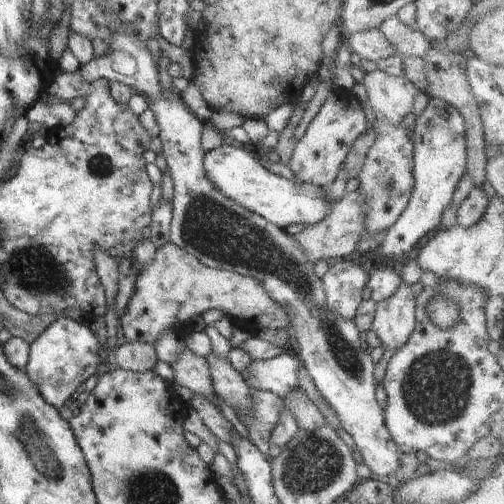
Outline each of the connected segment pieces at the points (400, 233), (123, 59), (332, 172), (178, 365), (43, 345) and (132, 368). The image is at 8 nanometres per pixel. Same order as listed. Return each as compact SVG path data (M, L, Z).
M429 99L426 109L416 120L412 138L414 186L408 206L396 224L387 228L384 242L380 245L380 252L388 260L402 260L410 256L424 236L442 227L442 212L452 203L454 190L466 170L466 122L451 104Z
M126 28L114 30L108 50L89 63L80 64L79 68L84 82L94 82L98 78L118 81L148 99L159 129L162 154L174 181L169 241L211 269L234 271L260 282L276 306L286 310L294 353L303 362L321 396L335 411L341 427L354 439L372 477L394 482L401 452L386 430L384 411L376 401L375 362L353 320L344 320L326 308L324 284L314 273L314 264L302 252L300 242L294 242L285 229L238 206L212 186L204 172L205 152L201 140L207 122L192 114L179 92L162 88L158 62L148 46L134 34Z
M336 87L310 121L303 137L297 141L287 166L298 181L318 184L324 189L330 188L350 147L366 128L366 115L354 91Z
M184 343L182 352L178 354L176 362L170 362L170 368L174 370L174 378L177 383L190 388L196 394L200 394L212 405L216 404L216 394L214 394L215 390L212 386L208 362L204 357L194 354L186 346L186 343Z
M70 317L54 320L29 345L29 361L25 372L40 396L56 409L64 406L70 398L76 397L76 393L96 373L100 364L100 344L89 324L79 323Z
M121 341L116 347L116 364L120 369L133 373L152 371L159 361L155 346L146 342L126 343Z

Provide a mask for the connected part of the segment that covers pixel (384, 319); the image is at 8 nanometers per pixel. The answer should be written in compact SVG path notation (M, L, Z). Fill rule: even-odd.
M402 282L398 290L376 304L371 330L388 350L402 348L415 327L415 298L410 286Z

